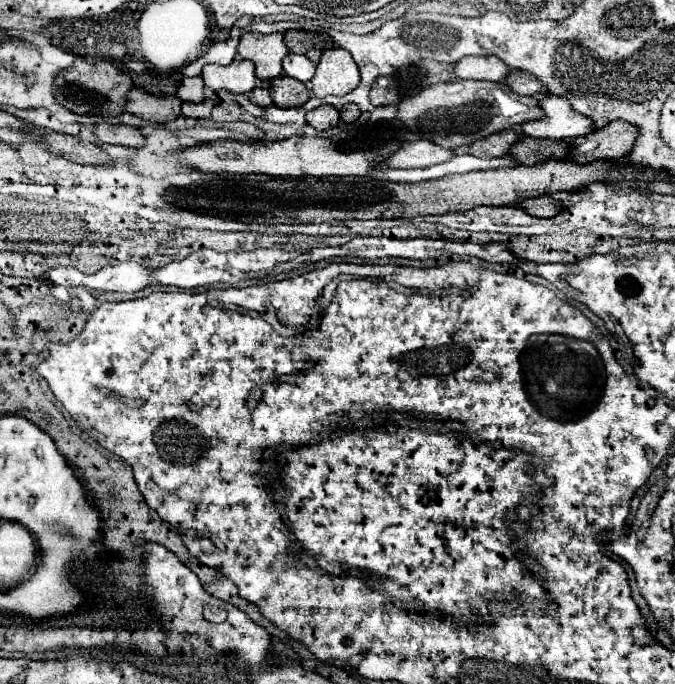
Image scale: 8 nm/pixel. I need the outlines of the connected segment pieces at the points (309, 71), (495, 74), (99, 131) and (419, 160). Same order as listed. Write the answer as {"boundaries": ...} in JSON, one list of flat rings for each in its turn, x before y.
{"boundaries":[[[292,52,286,54,282,66,284,66,284,74,288,74,288,76,304,82,304,84,312,80,314,68,316,68,312,60,308,60,308,58,302,56,302,54,292,54]],[[466,56,454,64,456,78,502,82,508,66,496,56]],[[96,124,94,126,94,134,98,136,100,142,106,144,120,144,120,146,132,146,132,148,140,148,144,146,144,136,132,128,132,126,124,126,124,124]],[[416,140,402,144,402,148,384,158,382,164,388,168,428,168,432,164,450,160,452,156,454,156,452,150,428,144,426,140]]]}

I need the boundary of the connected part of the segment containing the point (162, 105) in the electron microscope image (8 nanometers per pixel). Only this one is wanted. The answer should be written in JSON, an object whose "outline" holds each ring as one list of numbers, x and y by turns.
{"outline":[[130,88,124,110,142,120,168,122,168,120,176,120,180,116,180,106,182,106,182,102,176,96,158,98,140,88]]}

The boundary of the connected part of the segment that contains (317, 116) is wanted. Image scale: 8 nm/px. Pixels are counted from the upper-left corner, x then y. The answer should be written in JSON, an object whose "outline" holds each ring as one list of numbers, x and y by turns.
{"outline":[[320,106,306,114,306,122,316,130,328,130,340,122,340,116,334,106]]}

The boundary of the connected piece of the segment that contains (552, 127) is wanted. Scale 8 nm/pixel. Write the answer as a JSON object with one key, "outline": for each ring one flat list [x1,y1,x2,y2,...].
{"outline":[[540,96,538,106,544,110,544,118,520,124,520,132,532,138,552,138,552,140,566,140,586,136,594,130,594,122,588,116,580,116,572,112,568,100,560,96]]}

